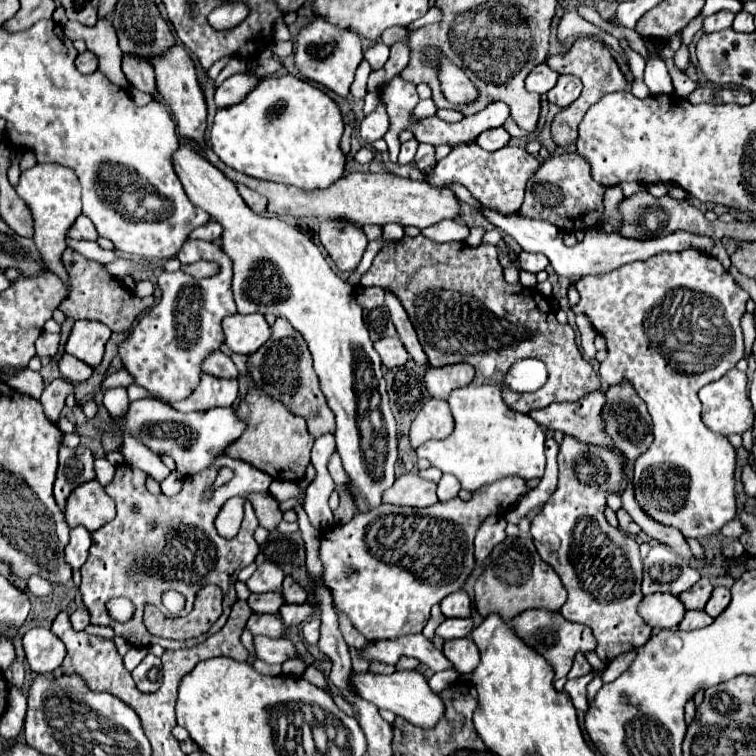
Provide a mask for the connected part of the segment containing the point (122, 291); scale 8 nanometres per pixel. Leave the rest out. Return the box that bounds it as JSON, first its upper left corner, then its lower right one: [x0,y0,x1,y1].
[59,249,153,331]

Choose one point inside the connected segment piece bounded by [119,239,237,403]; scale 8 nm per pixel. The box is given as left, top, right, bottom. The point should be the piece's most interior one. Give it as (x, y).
(163, 353)

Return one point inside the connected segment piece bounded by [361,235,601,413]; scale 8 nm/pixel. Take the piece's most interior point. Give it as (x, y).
(463, 310)

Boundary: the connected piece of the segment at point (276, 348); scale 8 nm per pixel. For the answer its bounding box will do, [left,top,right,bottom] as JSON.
[247,317,335,437]

